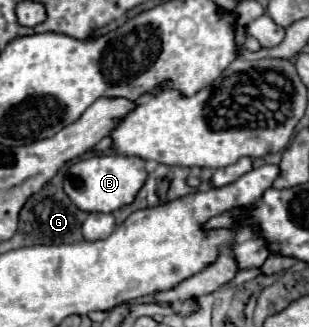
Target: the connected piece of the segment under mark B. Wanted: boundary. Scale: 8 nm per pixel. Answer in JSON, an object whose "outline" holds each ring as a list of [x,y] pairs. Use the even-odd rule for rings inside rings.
{"outline":[[[119,153],[113,155],[93,155],[89,159],[81,159],[69,167],[63,179],[63,191],[71,199],[71,203],[87,213],[111,213],[123,205],[129,205],[137,191],[143,187],[147,179],[145,161],[141,157],[123,157]]]}

